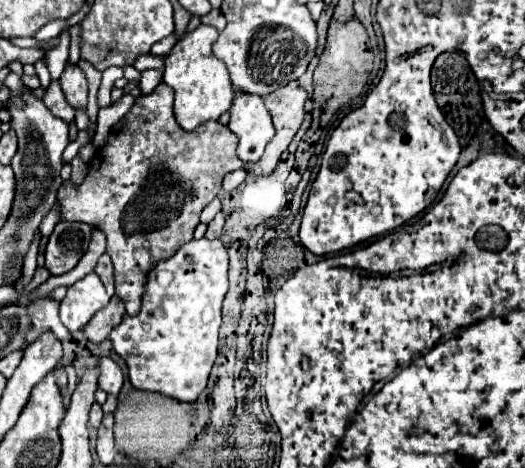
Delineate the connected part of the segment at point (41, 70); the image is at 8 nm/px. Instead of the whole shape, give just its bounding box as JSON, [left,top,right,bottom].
[34,58,51,88]

